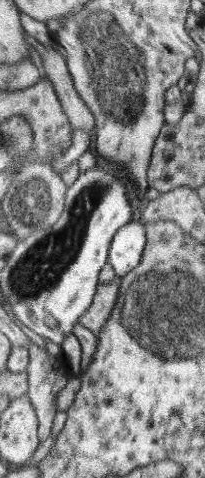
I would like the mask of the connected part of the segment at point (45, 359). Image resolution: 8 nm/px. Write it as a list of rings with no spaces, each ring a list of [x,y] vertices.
[[[30,340],[28,372],[28,390],[31,403],[40,418],[39,438],[40,443],[47,440],[52,429],[56,410],[56,397],[62,390],[64,382],[56,382],[55,376],[60,374],[56,364],[57,358],[51,355],[46,348],[41,348]]]

